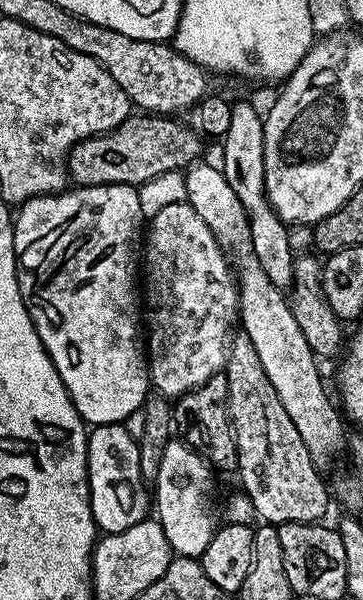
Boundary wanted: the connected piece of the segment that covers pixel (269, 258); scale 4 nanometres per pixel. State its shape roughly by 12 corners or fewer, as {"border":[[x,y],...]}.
{"border":[[231,110],[223,168],[274,286],[292,289],[289,228],[265,196],[265,122]]}

